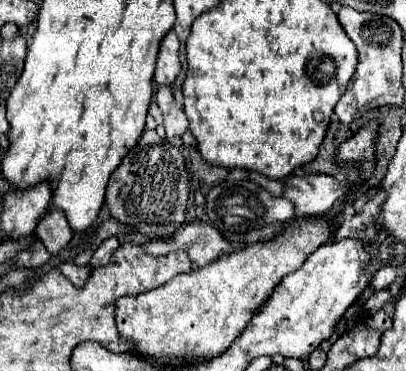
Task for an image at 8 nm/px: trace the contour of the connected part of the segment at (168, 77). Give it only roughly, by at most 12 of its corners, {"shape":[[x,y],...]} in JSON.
{"shape":[[173,31],[161,41],[155,83],[171,85],[181,71]]}

